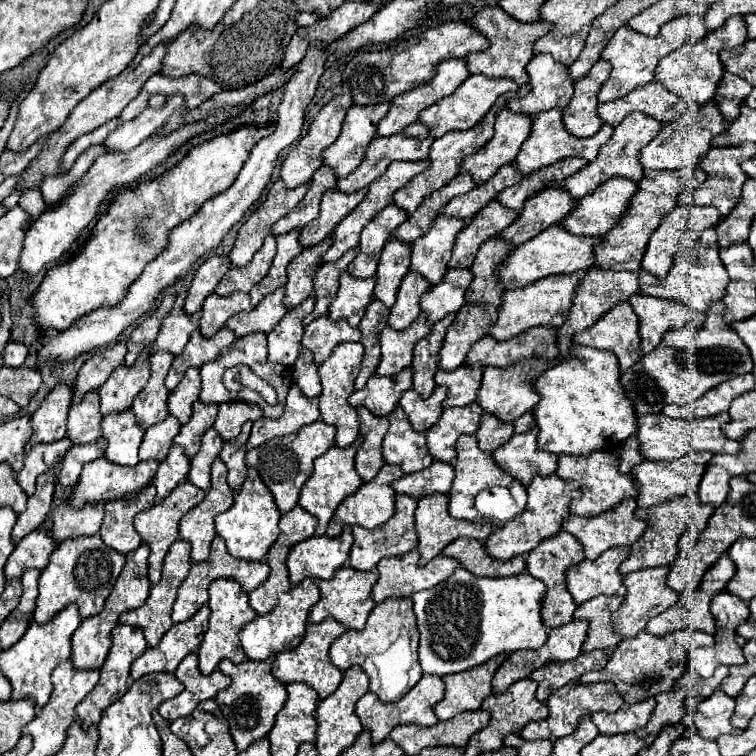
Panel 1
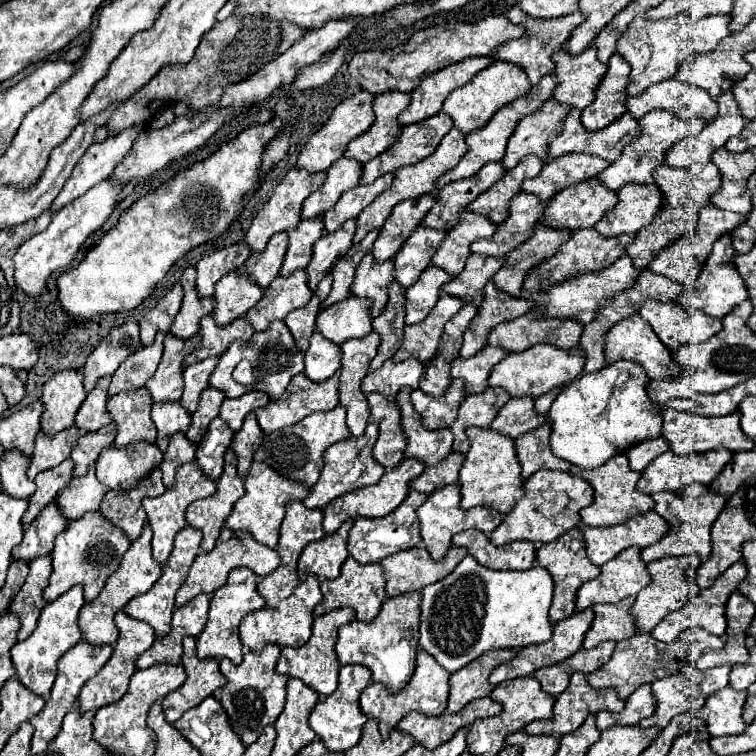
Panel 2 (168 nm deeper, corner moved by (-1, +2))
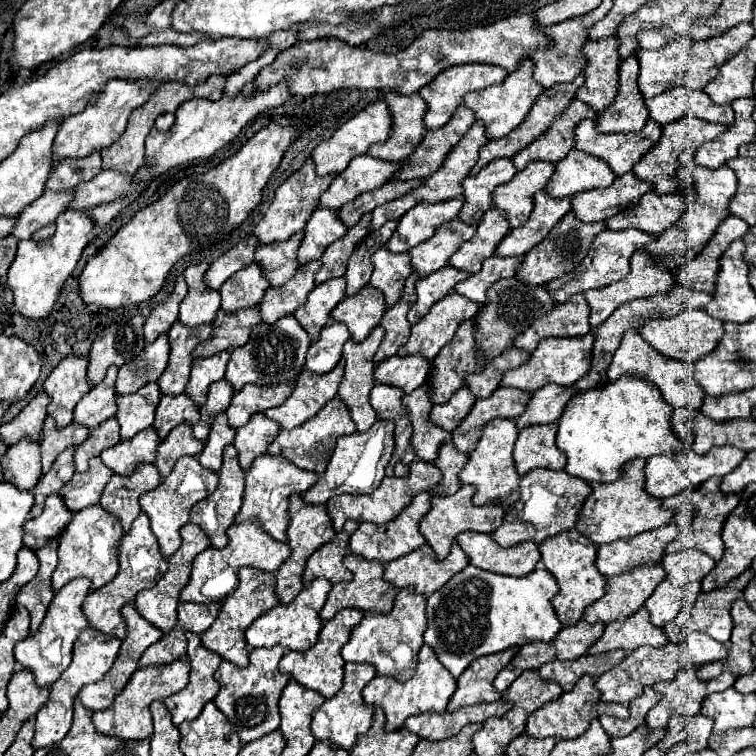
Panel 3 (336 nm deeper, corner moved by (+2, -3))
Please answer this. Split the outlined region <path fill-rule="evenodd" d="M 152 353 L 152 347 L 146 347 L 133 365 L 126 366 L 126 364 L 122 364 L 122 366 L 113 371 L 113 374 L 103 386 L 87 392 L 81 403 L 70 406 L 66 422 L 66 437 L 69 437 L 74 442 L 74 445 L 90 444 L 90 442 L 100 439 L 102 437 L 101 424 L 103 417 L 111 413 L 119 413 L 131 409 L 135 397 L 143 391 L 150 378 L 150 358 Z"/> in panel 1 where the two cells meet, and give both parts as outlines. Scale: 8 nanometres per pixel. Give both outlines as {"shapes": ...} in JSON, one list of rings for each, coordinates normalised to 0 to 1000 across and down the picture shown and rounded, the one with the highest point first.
{"shapes":[[[[193,459],[176,483],[161,481],[130,513],[136,552],[173,541],[179,525],[189,517],[198,500],[201,467],[201,459]]],[[[123,515],[115,519],[107,533],[93,537],[87,578],[91,578],[98,589],[126,585],[135,578],[135,557],[131,517]]]]}

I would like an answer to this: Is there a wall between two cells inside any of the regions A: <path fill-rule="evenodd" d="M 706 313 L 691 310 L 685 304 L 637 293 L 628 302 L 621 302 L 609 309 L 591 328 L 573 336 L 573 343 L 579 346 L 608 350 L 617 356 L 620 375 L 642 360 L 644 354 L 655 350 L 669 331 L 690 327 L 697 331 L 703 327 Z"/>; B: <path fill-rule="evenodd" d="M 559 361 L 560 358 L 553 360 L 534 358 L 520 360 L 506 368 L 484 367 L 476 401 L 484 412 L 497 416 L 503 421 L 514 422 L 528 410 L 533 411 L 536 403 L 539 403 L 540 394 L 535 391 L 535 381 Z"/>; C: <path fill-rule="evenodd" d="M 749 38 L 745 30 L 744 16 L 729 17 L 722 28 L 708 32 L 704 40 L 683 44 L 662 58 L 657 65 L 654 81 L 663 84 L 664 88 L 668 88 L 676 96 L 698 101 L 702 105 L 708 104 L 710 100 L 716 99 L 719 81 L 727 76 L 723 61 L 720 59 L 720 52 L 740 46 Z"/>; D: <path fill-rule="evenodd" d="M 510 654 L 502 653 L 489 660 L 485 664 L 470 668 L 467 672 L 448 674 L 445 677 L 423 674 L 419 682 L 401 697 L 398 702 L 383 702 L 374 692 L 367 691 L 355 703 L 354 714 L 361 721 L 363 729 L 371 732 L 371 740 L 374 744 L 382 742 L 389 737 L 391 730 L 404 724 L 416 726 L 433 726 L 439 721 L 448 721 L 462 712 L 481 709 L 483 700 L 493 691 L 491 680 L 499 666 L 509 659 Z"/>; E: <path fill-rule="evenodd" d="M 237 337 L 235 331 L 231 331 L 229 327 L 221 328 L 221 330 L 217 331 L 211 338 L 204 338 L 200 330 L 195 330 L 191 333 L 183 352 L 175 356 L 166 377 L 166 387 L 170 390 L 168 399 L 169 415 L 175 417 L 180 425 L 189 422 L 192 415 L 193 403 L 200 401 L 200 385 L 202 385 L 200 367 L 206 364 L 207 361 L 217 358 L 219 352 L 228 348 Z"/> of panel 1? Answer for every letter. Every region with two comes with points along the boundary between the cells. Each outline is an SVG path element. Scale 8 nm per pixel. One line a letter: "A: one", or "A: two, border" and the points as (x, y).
A: two, border (629, 301), (638, 318), (640, 349), (644, 353)
B: one
C: one
D: two, border (442, 677), (444, 695), (434, 707), (434, 713), (439, 720)
E: two, border (199, 368), (196, 366), (190, 367), (170, 391)

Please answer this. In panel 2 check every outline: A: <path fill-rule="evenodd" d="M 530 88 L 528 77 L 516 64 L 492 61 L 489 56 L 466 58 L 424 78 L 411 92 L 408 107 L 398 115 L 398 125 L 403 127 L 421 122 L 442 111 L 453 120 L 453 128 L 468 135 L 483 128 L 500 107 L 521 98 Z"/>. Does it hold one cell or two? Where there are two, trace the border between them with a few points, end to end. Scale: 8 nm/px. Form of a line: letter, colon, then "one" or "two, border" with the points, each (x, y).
A: two, border (493, 61), (478, 71), (466, 83), (457, 87), (441, 104), (441, 110)

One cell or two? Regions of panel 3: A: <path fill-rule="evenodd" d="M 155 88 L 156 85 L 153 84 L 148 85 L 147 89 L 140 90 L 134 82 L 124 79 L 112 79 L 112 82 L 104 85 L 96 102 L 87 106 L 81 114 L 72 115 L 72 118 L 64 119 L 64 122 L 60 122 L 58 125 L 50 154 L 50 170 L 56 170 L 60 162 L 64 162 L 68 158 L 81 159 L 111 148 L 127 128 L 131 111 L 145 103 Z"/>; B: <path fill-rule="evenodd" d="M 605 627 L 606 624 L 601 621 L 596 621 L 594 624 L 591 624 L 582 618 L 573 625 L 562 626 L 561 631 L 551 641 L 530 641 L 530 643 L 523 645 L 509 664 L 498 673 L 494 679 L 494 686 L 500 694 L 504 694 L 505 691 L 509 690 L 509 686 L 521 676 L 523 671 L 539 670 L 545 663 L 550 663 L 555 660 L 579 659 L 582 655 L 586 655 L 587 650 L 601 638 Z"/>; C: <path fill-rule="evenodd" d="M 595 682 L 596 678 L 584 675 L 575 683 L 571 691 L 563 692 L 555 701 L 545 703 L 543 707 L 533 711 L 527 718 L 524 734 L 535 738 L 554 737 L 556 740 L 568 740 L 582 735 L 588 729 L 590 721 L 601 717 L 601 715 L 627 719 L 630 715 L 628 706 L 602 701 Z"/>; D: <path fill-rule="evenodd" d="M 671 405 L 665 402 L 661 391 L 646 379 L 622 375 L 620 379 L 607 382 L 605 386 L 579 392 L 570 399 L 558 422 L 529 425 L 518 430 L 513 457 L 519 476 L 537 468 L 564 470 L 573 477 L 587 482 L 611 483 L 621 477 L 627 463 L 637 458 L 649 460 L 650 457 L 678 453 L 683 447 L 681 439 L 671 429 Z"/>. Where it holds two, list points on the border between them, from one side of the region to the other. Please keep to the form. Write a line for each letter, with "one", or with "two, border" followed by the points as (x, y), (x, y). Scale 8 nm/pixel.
A: one
B: one
C: one
D: two, border (558, 422), (555, 443), (565, 455), (564, 470)

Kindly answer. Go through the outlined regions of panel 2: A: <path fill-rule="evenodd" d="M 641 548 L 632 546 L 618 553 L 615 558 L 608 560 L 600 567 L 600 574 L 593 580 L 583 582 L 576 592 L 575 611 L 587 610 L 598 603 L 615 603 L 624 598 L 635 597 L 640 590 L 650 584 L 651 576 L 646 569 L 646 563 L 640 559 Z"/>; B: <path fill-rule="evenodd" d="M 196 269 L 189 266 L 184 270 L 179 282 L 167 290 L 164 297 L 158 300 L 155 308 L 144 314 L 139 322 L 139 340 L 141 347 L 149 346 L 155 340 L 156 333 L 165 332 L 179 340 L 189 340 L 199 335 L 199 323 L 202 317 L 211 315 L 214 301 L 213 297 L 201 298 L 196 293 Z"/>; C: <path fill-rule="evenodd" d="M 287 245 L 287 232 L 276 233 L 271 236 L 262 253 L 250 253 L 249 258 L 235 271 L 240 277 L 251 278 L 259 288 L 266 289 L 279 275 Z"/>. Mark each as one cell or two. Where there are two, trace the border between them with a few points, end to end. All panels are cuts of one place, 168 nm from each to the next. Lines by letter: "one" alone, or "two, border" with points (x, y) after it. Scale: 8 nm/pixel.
A: one
B: two, border (180, 282), (182, 291), (181, 302), (179, 310), (169, 326), (168, 333)
C: one

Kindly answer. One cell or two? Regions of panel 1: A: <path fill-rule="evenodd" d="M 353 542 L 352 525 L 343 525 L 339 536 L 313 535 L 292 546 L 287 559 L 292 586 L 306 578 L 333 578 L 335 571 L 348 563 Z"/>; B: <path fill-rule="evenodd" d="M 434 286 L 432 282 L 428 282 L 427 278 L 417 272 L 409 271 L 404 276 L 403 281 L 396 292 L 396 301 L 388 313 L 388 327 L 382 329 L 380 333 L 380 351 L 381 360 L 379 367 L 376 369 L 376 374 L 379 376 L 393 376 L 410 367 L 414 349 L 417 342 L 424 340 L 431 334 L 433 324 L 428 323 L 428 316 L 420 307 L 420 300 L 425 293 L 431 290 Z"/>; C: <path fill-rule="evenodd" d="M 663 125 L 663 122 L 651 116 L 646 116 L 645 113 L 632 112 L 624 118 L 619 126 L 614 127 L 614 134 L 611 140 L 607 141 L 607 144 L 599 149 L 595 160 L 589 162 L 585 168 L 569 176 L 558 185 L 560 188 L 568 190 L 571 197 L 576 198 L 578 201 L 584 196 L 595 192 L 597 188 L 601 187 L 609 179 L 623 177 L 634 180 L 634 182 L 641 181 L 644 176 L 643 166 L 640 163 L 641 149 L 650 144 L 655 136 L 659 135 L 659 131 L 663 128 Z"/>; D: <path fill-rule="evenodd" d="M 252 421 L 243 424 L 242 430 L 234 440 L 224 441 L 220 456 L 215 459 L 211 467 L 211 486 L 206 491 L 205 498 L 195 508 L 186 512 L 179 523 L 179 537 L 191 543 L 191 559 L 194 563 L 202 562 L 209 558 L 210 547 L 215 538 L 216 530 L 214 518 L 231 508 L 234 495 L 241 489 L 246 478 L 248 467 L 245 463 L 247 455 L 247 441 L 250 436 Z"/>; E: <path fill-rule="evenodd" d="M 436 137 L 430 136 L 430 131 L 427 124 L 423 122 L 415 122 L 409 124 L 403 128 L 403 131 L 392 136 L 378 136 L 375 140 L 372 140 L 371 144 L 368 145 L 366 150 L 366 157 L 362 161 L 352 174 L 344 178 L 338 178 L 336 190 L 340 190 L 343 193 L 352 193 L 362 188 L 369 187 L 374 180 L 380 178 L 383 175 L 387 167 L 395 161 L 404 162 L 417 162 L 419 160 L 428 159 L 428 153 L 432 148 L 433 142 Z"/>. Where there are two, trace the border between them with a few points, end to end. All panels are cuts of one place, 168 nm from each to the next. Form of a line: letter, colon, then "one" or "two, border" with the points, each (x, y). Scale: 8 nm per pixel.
A: one
B: two, border (421, 310), (414, 321), (403, 329), (388, 327)
C: one
D: two, border (218, 458), (226, 466), (226, 482), (235, 492)
E: one

